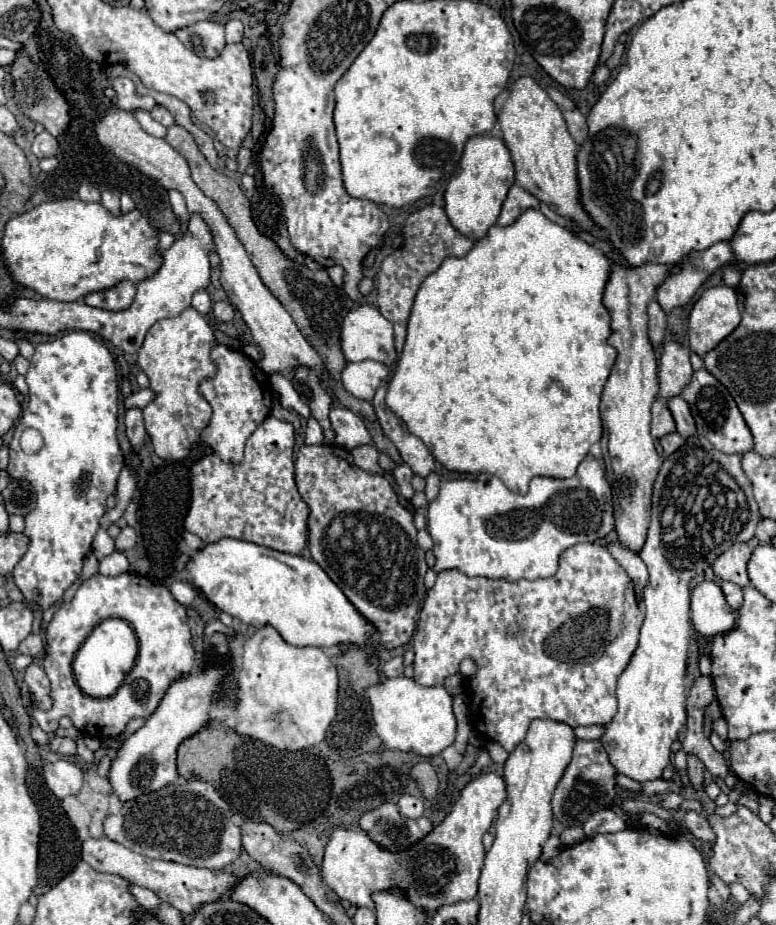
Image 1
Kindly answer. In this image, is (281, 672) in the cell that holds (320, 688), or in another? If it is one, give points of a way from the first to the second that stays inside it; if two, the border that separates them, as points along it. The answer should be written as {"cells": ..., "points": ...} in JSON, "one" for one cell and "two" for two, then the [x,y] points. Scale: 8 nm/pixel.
{"cells":"one","points":[[299,686]]}

